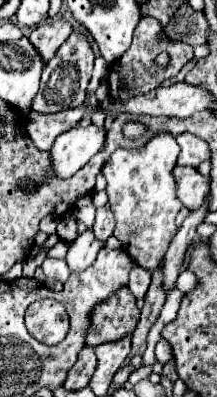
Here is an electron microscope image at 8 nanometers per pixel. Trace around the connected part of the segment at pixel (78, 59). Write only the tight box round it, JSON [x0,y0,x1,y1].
[32,32,94,114]

